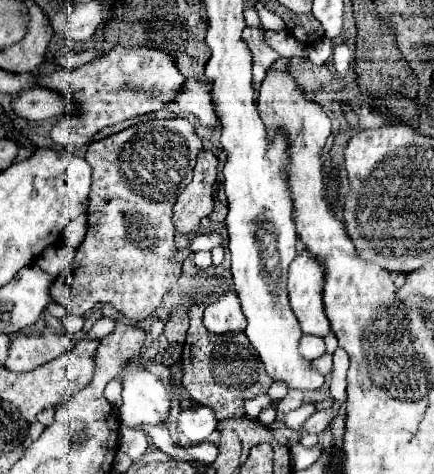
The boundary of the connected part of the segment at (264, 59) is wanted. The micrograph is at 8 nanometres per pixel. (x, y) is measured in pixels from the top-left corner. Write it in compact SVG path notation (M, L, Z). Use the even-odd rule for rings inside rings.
M245 28L245 42L253 55L252 78L255 84L262 82L266 72L279 58L277 52L269 50L269 46L263 42L263 34L257 28Z

